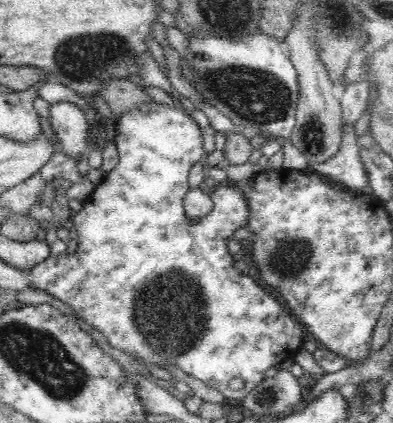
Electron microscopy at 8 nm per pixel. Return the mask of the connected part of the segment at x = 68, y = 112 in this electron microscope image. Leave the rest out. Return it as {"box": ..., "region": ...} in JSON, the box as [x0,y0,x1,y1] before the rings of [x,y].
{"box":[48,100,90,160],"region":[[[69,100],[54,102],[48,109],[48,119],[54,133],[59,136],[63,152],[78,160],[78,156],[82,156],[90,148],[86,143],[89,125],[85,112]]]}

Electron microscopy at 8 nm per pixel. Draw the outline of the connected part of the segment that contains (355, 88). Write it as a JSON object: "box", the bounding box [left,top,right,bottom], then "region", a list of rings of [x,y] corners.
{"box":[340,82,370,134],"region":[[[357,82],[345,86],[345,91],[340,99],[342,107],[342,134],[346,129],[353,129],[366,112],[370,84]]]}

